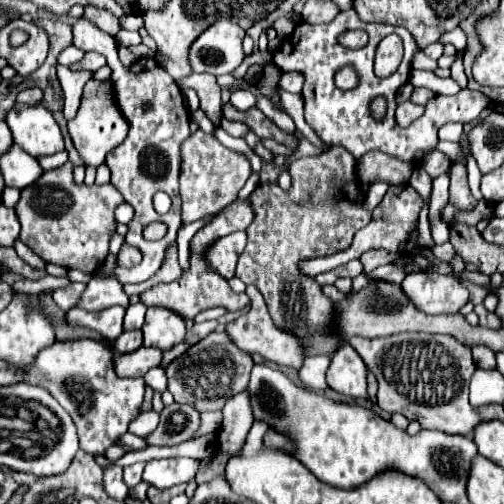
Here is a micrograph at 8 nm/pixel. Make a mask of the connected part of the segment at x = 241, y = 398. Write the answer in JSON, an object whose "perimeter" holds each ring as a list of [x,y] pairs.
{"perimeter":[[[243,391],[231,397],[223,407],[223,423],[217,431],[217,447],[227,455],[239,453],[239,449],[245,445],[251,425],[251,407],[247,405],[247,393]]]}

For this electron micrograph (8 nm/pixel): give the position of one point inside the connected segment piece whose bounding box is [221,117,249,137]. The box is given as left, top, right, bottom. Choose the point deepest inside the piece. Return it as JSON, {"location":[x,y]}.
{"location":[236,129]}

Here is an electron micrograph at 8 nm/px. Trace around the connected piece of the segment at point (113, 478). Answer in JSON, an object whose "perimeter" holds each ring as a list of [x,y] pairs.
{"perimeter":[[[105,469],[105,489],[111,497],[119,499],[119,501],[125,501],[125,497],[129,495],[129,489],[123,481],[123,469]]]}

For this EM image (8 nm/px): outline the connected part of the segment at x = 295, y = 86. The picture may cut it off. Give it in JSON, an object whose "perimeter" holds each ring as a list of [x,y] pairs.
{"perimeter":[[[283,73],[277,85],[290,93],[301,94],[303,75],[301,75],[301,73]]]}

